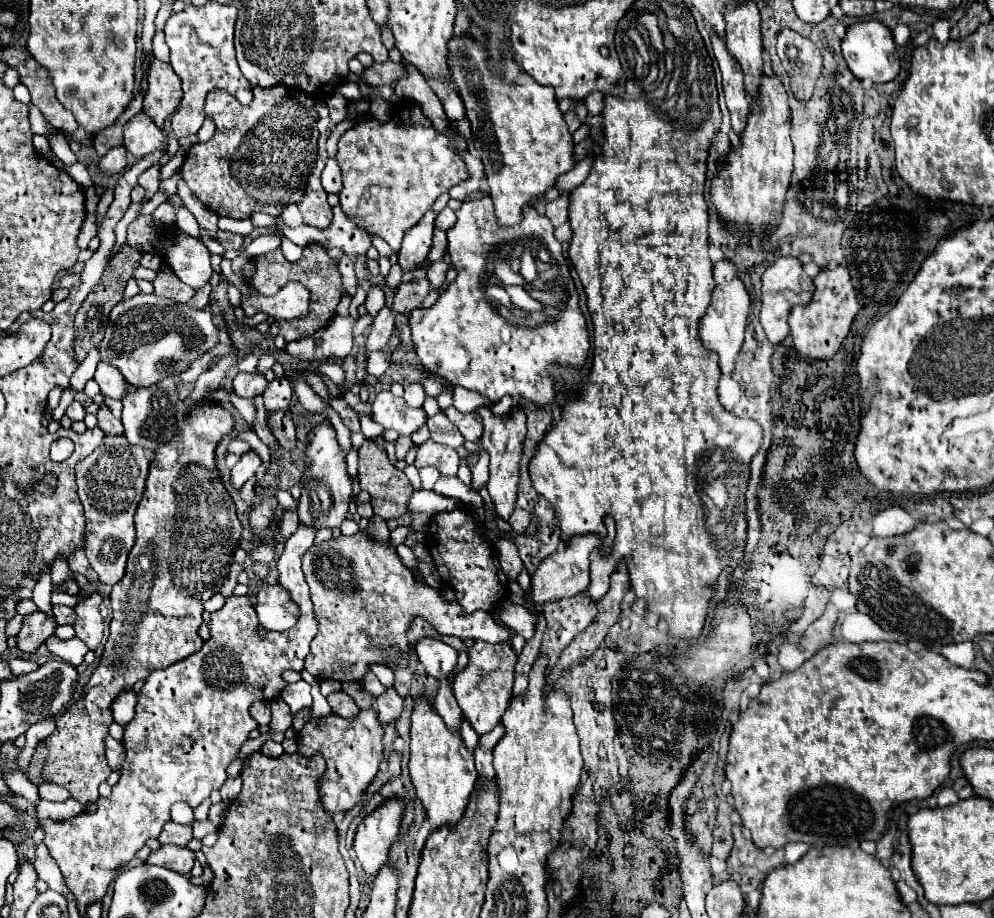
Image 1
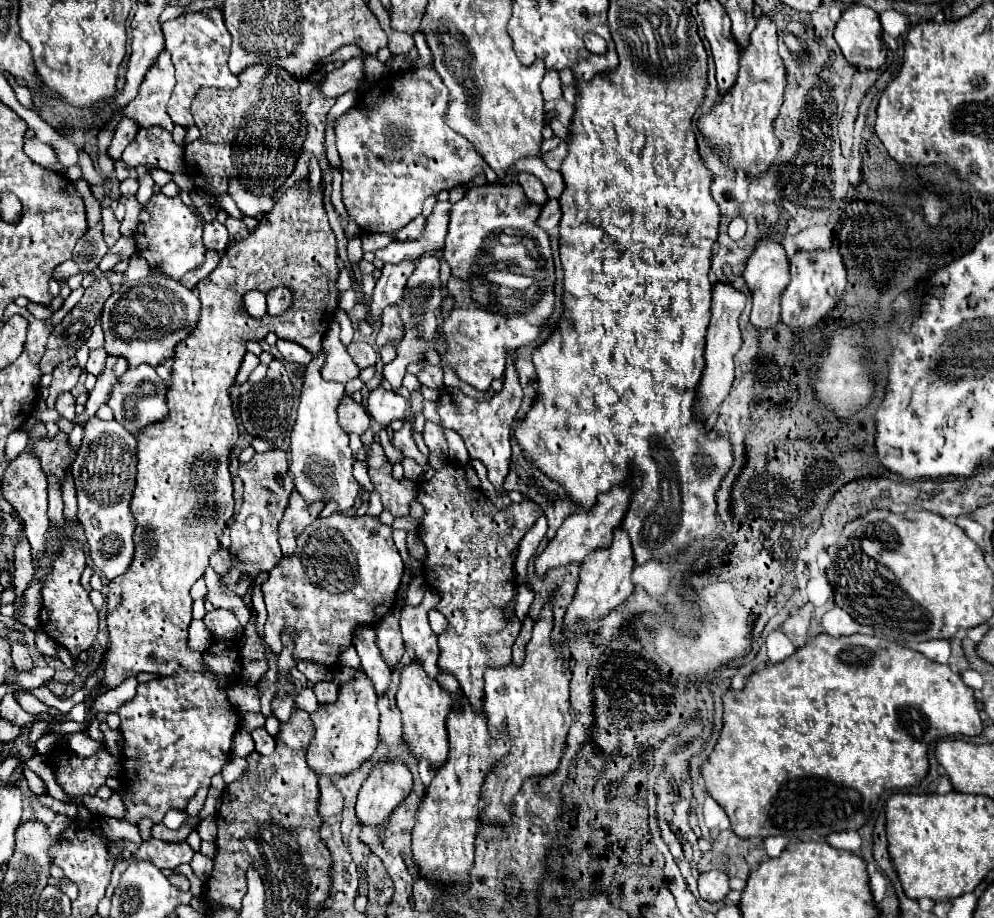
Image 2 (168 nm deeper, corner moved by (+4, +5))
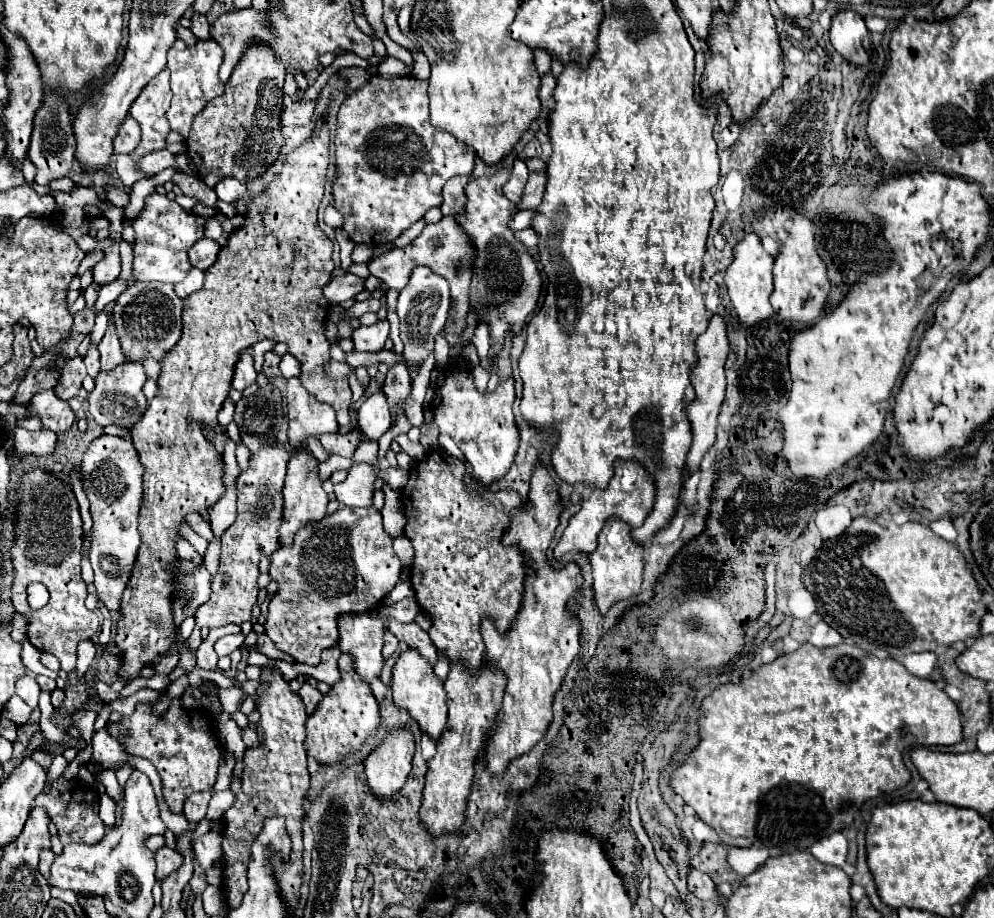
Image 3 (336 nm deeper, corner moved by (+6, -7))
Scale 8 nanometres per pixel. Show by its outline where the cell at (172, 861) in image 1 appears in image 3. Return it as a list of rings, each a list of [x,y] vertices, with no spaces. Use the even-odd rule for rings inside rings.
[[[168,846],[156,850],[154,856],[156,856],[156,864],[158,864],[158,868],[156,868],[156,878],[158,880],[164,880],[166,876],[170,876],[182,864],[182,856],[176,850],[168,848]]]

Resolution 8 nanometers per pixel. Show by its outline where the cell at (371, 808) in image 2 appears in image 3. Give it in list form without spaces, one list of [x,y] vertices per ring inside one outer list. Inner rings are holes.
[[[394,728],[366,758],[368,788],[380,796],[390,798],[396,794],[412,768],[414,736],[408,728]]]

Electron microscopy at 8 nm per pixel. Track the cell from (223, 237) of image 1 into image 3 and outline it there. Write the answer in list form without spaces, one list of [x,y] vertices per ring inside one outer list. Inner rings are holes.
[[[202,238],[198,240],[198,244],[194,244],[188,252],[190,256],[190,264],[194,268],[200,268],[200,270],[206,270],[210,268],[216,258],[218,258],[218,250],[220,250],[220,244],[214,242],[214,240],[208,240],[208,238]]]

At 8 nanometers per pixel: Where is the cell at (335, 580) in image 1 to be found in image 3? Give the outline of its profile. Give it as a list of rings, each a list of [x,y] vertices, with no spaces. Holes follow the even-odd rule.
[[[342,506],[318,524],[306,524],[294,536],[294,544],[272,554],[270,576],[280,584],[280,590],[268,606],[266,634],[278,650],[290,654],[296,662],[318,666],[320,652],[338,644],[338,616],[378,608],[400,582],[400,572],[402,564],[382,526],[382,514],[374,506]],[[300,592],[308,596],[300,598]]]

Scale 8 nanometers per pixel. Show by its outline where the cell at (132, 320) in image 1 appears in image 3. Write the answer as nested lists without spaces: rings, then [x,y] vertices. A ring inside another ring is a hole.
[[[132,282],[116,300],[112,320],[120,336],[124,356],[130,360],[156,358],[162,360],[166,352],[182,336],[182,300],[176,296],[172,284],[162,282]]]

